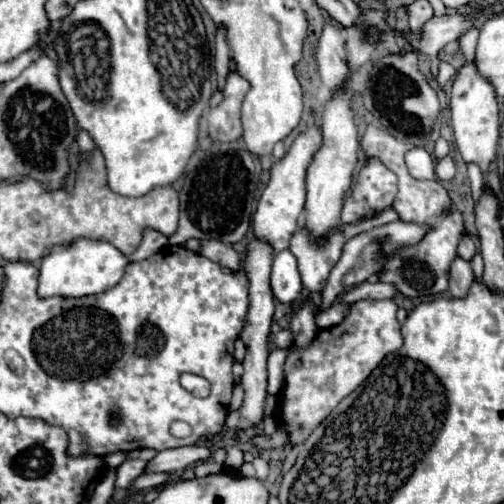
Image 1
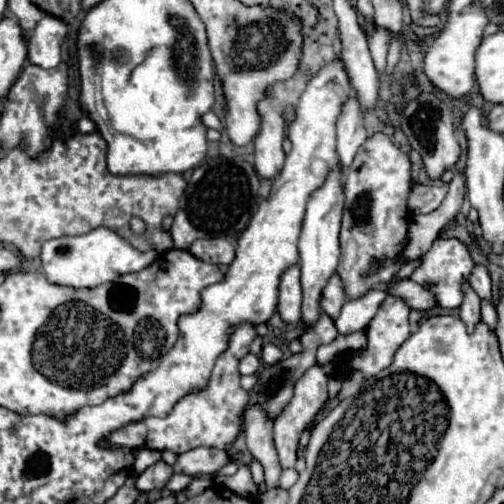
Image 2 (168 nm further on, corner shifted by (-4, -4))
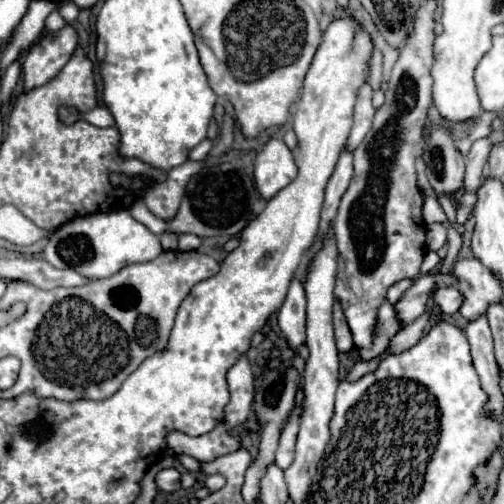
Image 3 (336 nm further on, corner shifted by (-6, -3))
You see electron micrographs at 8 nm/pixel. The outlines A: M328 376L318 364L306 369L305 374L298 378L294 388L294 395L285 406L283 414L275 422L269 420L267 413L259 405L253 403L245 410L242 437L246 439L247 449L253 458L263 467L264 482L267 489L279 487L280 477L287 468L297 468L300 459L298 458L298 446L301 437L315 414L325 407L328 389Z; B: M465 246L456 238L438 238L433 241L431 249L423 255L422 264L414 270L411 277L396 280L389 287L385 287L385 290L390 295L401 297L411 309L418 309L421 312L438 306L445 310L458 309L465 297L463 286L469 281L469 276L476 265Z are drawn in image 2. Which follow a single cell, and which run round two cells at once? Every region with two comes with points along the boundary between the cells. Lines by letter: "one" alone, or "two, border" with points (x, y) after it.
A: two, border (273, 422), (273, 443), (279, 463), (284, 469)
B: two, border (408, 279), (414, 280), (430, 291), (438, 305)

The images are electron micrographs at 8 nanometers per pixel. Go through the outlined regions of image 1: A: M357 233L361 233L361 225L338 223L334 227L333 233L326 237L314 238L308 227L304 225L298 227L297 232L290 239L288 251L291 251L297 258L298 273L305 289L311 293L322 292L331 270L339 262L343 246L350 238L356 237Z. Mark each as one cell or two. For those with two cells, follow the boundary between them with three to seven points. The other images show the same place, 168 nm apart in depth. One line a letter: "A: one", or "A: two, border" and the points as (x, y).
A: one

